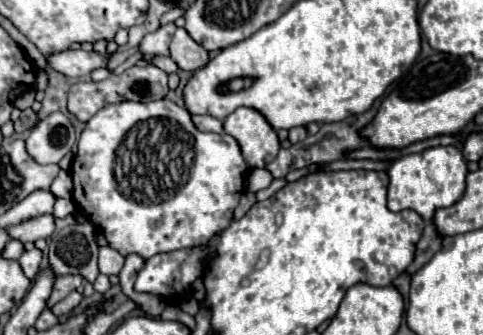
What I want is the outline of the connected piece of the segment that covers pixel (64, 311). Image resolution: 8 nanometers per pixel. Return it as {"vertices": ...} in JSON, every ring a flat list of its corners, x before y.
{"vertices":[[72,291,68,297,64,297,62,301,58,301,56,305,52,305,50,311,54,315,58,315,58,317,66,317,66,315,70,315,80,305,80,301,82,301,82,295,78,291]]}

